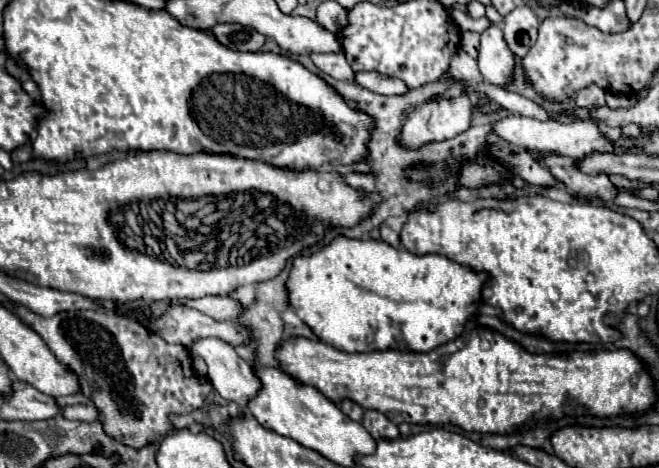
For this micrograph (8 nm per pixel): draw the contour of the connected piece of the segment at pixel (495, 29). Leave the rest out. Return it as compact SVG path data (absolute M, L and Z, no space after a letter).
M490 25L480 37L478 67L484 79L494 85L504 85L514 69L514 55L508 49L498 25Z

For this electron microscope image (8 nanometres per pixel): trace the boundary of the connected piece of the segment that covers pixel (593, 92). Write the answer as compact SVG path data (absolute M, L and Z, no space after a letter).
M590 85L582 91L578 91L574 101L578 107L604 107L606 105L606 91L596 85Z

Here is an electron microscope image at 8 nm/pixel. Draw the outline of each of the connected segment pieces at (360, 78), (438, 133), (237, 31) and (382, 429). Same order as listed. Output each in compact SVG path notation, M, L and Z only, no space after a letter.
M376 71L356 73L356 83L378 93L378 95L406 95L408 93L408 85L402 79L386 77Z
M460 89L458 95L452 95L452 97L446 97L446 95L434 95L432 99L424 101L420 107L416 107L408 119L406 119L406 125L400 133L400 143L406 145L406 147L422 147L424 143L430 143L430 141L444 141L444 139L450 139L462 131L466 131L470 127L470 121L472 121L472 111L474 111L474 101L472 101L472 95L468 95L468 91Z
M218 23L210 31L222 45L234 51L260 51L266 43L264 35L252 31L252 27L240 27L240 23Z
M364 411L364 421L362 425L374 439L394 439L398 437L398 427L380 411Z

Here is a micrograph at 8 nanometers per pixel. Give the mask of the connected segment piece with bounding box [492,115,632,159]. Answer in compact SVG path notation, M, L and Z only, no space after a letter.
M510 115L510 117L498 119L496 123L492 123L492 133L496 133L500 139L508 141L510 145L516 145L526 151L546 151L546 153L558 153L558 155L568 155L568 157L576 157L576 159L584 159L584 155L592 155L592 153L622 155L622 153L632 151L632 147L624 147L624 149L616 147L616 143L600 131L596 119L574 119L570 123L560 123L560 121L542 123L538 119Z

